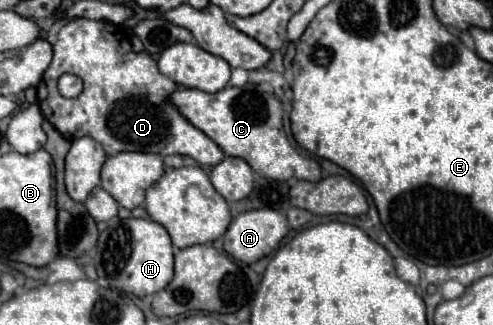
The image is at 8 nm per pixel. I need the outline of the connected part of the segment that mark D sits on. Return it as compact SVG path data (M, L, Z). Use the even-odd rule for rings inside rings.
M72 18L58 32L58 40L54 44L54 58L38 84L38 104L40 104L44 118L64 138L90 136L104 148L104 152L108 156L112 156L116 152L124 152L124 150L152 152L152 154L160 154L160 156L182 154L182 156L194 158L198 164L216 166L224 158L224 152L204 132L200 132L188 120L184 120L182 114L172 104L166 102L168 94L172 94L174 90L176 90L176 84L170 78L166 78L164 74L160 74L156 60L152 60L152 56L148 56L146 52L132 50L128 34L124 32L122 26L108 24L104 20ZM66 72L78 74L84 80L84 92L76 100L70 100L70 102L66 102L66 98L62 98L56 88L60 74L66 74ZM70 104L72 104L72 110L76 110L76 114L74 114L72 122L66 122L66 112L70 110Z

